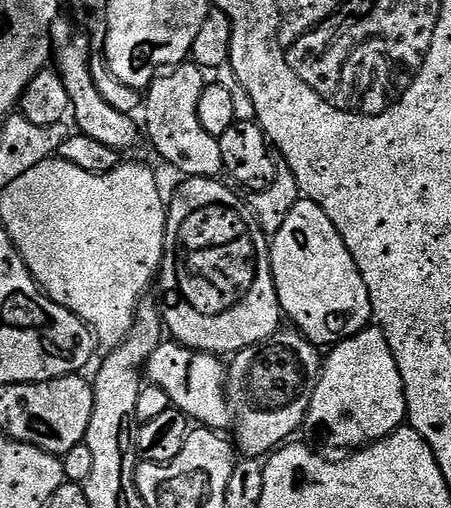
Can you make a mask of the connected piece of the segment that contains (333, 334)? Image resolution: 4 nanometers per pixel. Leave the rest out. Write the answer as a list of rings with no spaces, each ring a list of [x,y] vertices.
[[[301,197],[294,204],[286,224],[271,235],[272,275],[280,309],[295,329],[320,348],[353,338],[373,321],[372,301],[360,275],[354,256],[346,248],[338,228],[311,197]]]

